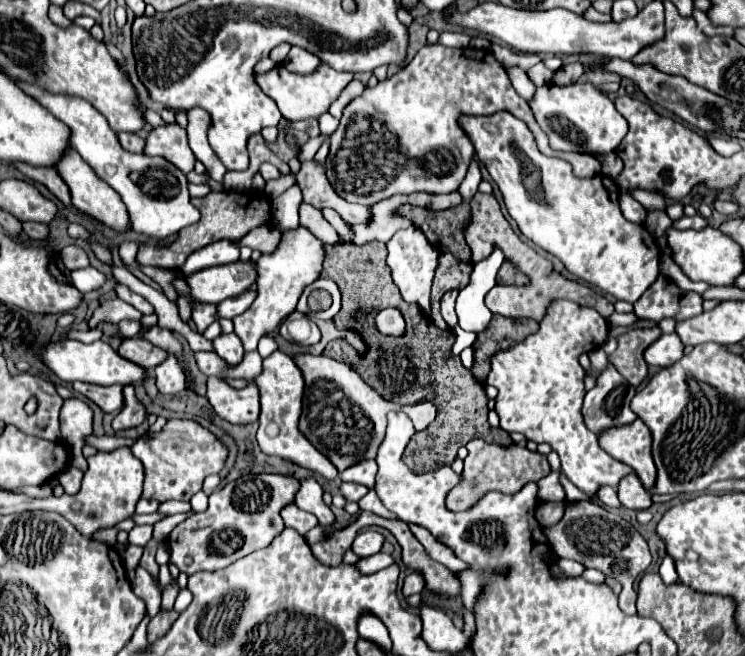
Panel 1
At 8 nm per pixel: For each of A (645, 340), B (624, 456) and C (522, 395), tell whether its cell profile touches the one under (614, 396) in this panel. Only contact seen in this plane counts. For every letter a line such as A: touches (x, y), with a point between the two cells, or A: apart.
A: touches (621, 375)
B: touches (617, 427)
C: touches (583, 416)

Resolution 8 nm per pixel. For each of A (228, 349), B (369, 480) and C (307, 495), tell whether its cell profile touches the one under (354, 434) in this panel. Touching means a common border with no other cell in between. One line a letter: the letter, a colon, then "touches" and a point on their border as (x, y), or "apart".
A: apart
B: touches (356, 463)
C: apart

